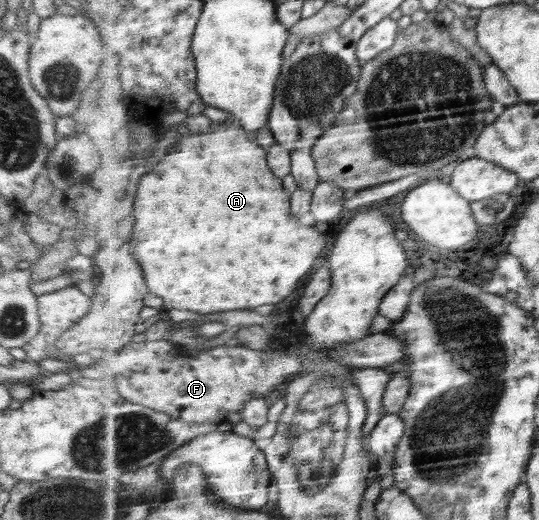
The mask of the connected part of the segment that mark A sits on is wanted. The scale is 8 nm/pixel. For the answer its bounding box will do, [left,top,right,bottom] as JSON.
[122,118,328,314]

